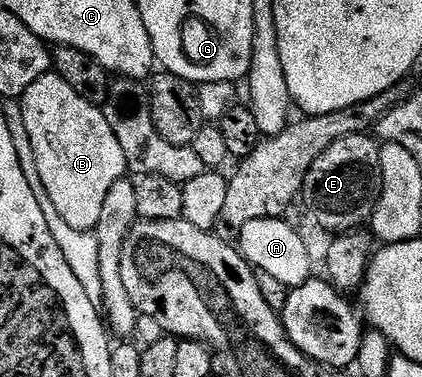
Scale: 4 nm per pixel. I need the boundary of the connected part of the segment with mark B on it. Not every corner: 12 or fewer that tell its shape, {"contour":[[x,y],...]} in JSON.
{"contour":[[56,73],[19,102],[71,229],[93,231],[127,175],[104,110]]}

